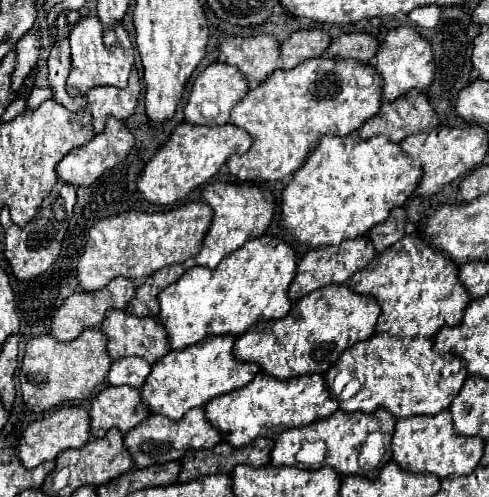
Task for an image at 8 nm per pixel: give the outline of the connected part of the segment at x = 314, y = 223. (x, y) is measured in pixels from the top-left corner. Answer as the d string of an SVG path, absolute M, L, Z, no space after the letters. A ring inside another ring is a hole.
M357 134L345 138L323 136L309 160L293 174L293 180L281 194L281 226L293 236L293 240L301 244L309 244L313 248L337 246L343 240L361 236L373 226L385 222L393 208L405 206L415 194L421 176L421 164L407 156L401 146L393 144L385 134L369 140L361 140Z

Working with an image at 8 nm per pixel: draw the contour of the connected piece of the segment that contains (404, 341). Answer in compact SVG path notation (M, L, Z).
M375 334L369 340L361 340L347 348L337 364L326 372L329 390L337 400L347 400L347 412L359 410L371 414L383 406L393 412L395 418L439 414L447 410L459 394L467 378L467 370L459 358L435 352L433 342L433 338L393 338L385 334Z

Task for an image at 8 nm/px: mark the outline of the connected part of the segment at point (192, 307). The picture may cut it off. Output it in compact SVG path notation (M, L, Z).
M269 234L245 242L241 250L233 252L213 270L205 266L189 268L179 282L159 294L159 320L167 330L171 348L183 350L217 334L241 336L253 322L285 318L291 310L289 284L293 282L295 270L295 248L287 240Z

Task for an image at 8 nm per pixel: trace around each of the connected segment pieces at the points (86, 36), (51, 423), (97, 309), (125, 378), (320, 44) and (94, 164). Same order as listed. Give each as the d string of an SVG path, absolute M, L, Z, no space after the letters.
M89 16L89 18L83 18L79 24L73 26L73 30L69 34L69 42L71 42L69 94L85 96L95 86L117 86L117 88L127 86L127 78L135 66L133 46L131 46L131 40L129 40L129 36L121 24L115 26L115 32L117 32L117 38L121 40L121 44L107 48L103 44L103 26L101 26L99 18Z
M63 406L63 408L55 410L55 412L51 412L49 416L29 424L27 430L23 432L19 448L17 448L23 466L25 468L35 468L35 466L39 466L43 462L55 460L67 448L85 446L89 442L89 424L91 424L89 420L91 418L89 418L87 410L77 408L77 406Z
M115 278L115 282L109 282L103 290L97 292L83 292L83 294L73 294L65 300L65 304L57 310L53 318L53 330L51 336L69 342L75 340L85 328L99 328L101 322L105 320L107 310L125 310L129 300L135 296L135 282L129 278Z
M129 356L129 358L121 358L117 362L113 362L109 374L107 374L107 382L113 386L133 386L133 388L141 388L145 384L145 378L151 372L151 364L137 358L137 356Z
M299 30L281 44L281 68L289 70L303 60L323 56L331 44L331 36L325 30Z
M109 118L107 128L101 134L95 134L95 138L89 142L89 146L75 148L57 164L57 176L59 176L59 180L63 180L65 184L71 184L71 186L91 186L105 170L123 162L127 158L127 154L131 152L131 148L133 148L131 132L125 128L123 122Z

